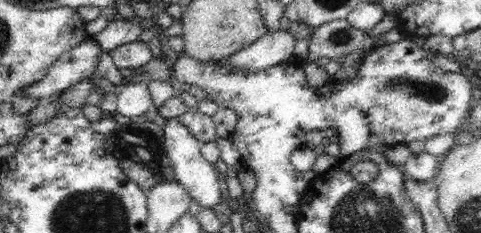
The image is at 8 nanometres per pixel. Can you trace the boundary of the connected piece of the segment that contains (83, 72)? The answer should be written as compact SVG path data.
M87 35L77 46L65 51L52 64L43 79L27 85L23 92L17 93L25 98L40 100L49 98L55 92L62 92L97 70L101 52L103 51L93 41L92 35Z

